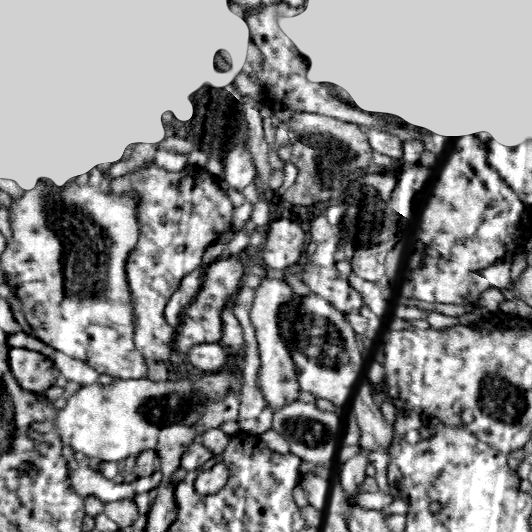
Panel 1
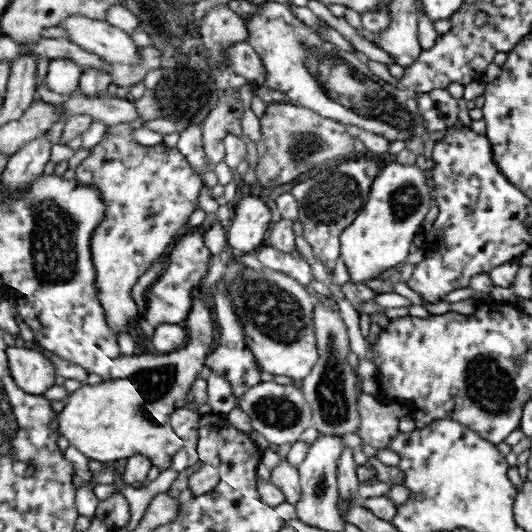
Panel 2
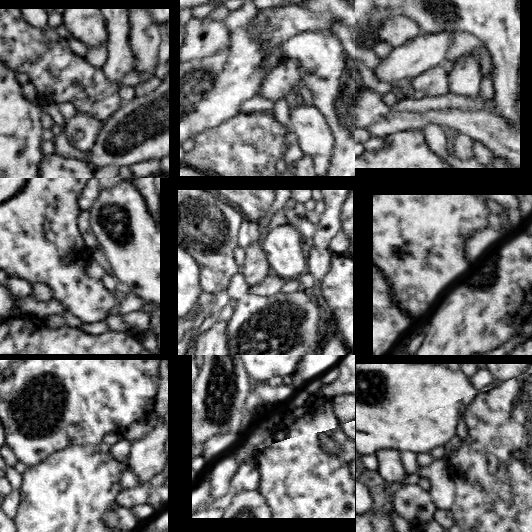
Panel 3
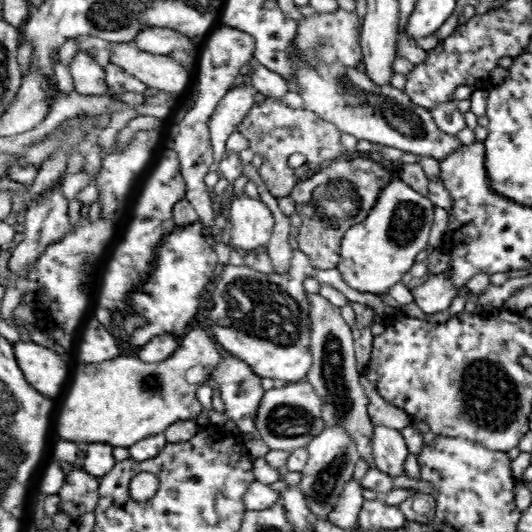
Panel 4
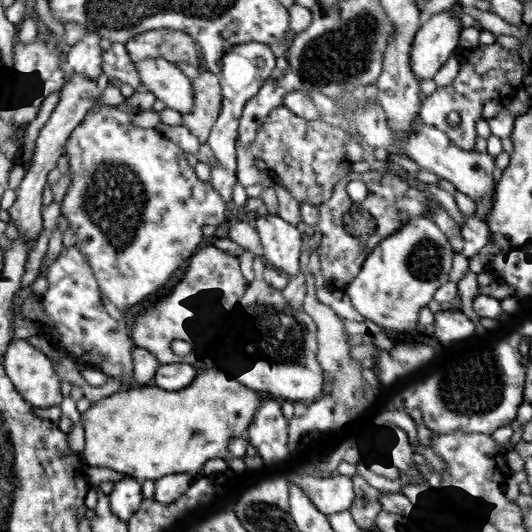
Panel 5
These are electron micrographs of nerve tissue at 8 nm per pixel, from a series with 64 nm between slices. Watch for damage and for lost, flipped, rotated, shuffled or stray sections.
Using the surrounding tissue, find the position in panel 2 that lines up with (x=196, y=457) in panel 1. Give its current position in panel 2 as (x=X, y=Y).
(x=189, y=457)

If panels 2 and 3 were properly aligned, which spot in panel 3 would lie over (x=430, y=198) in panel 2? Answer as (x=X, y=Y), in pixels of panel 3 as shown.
(x=88, y=211)

